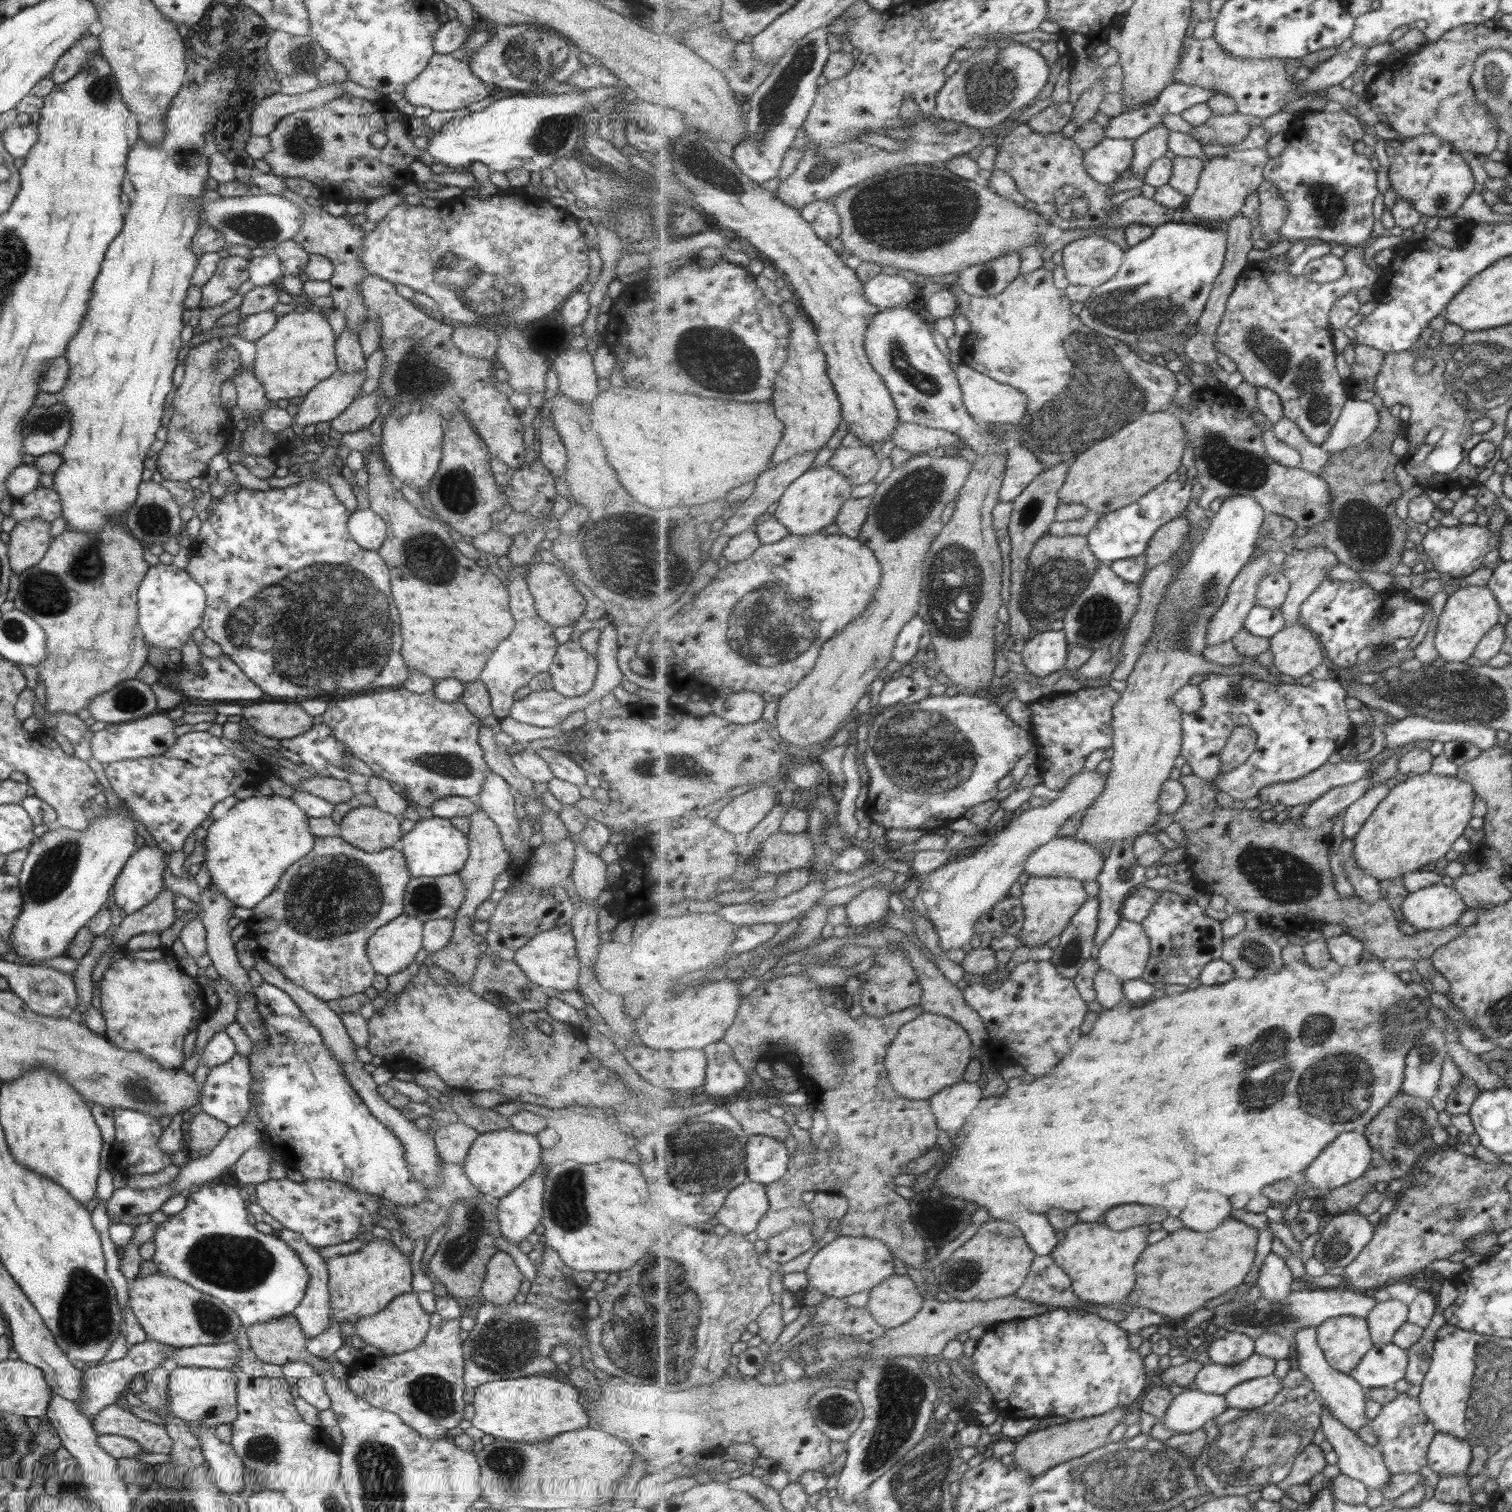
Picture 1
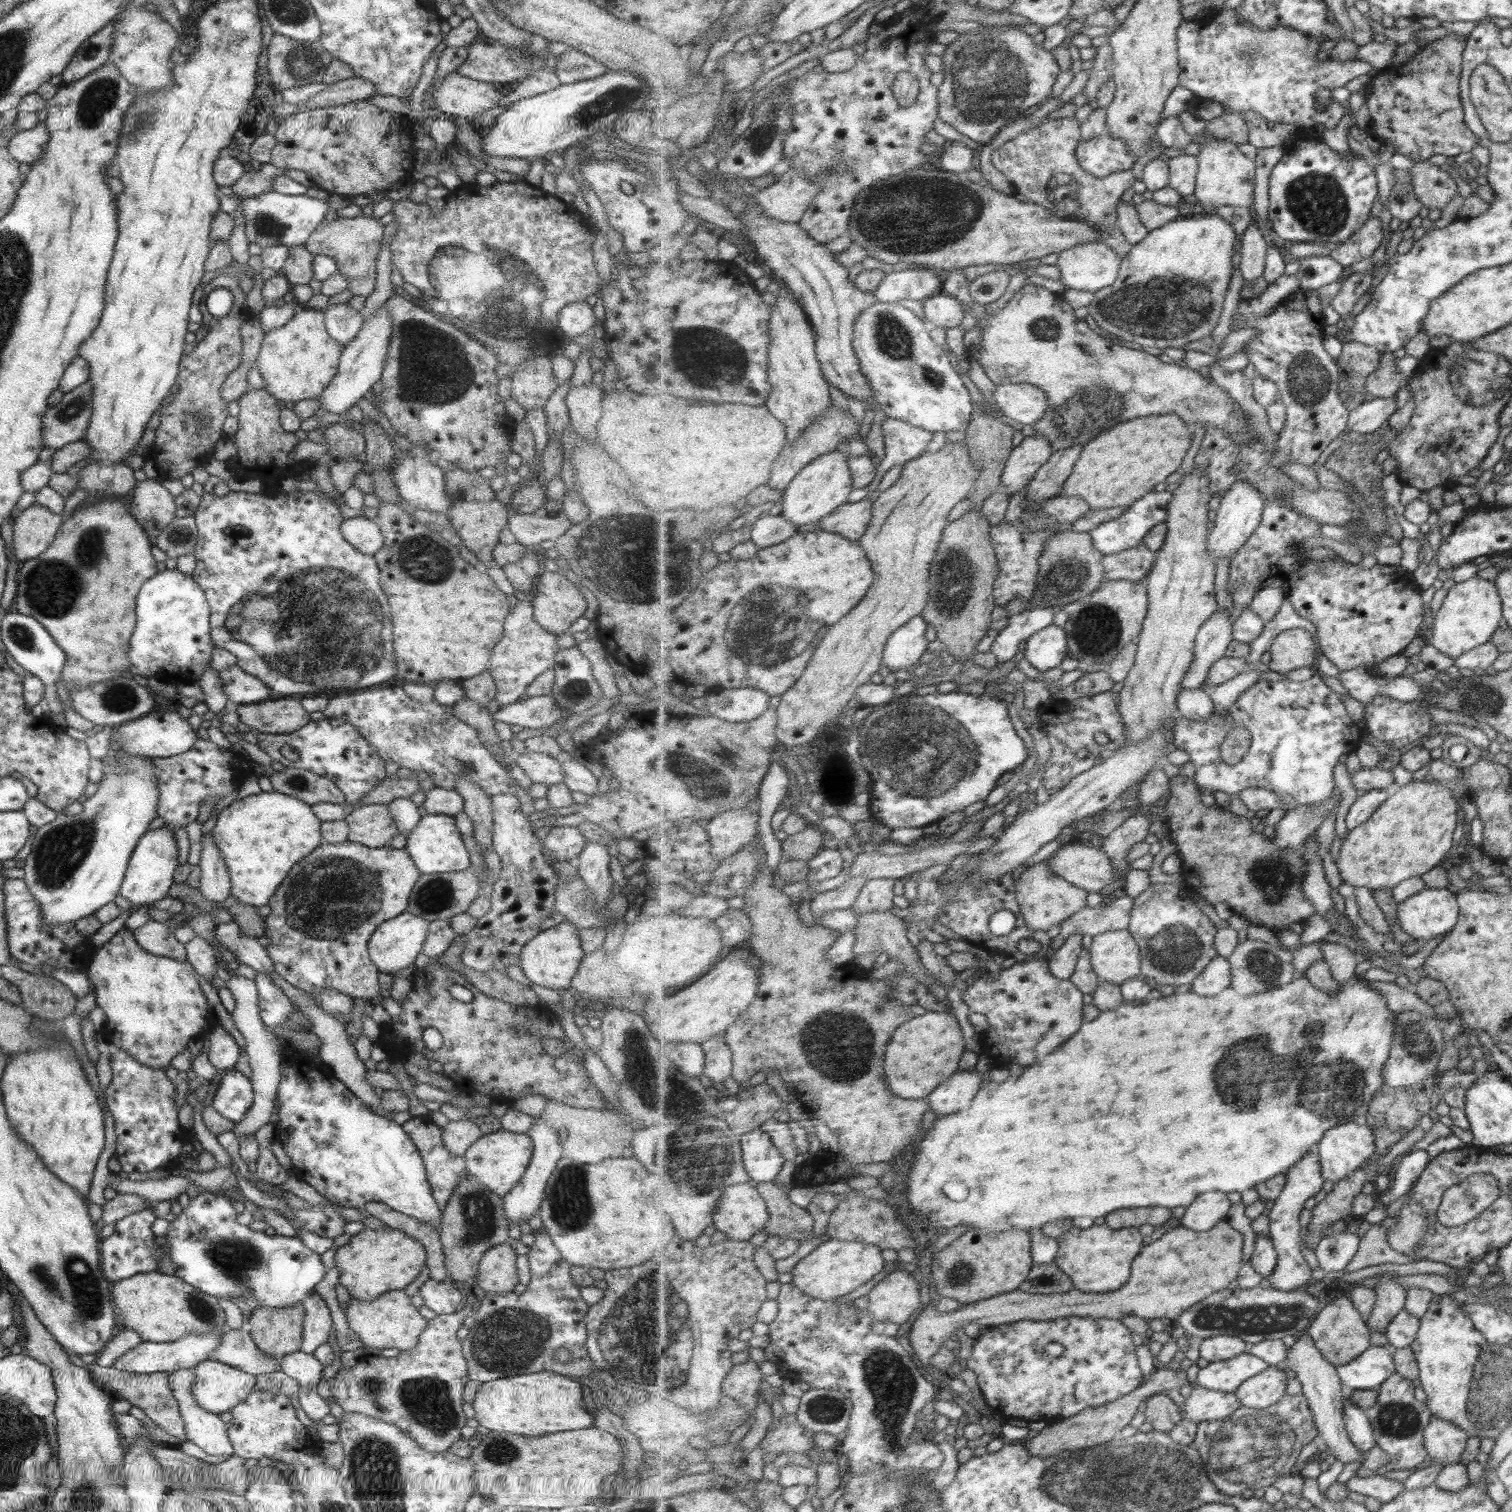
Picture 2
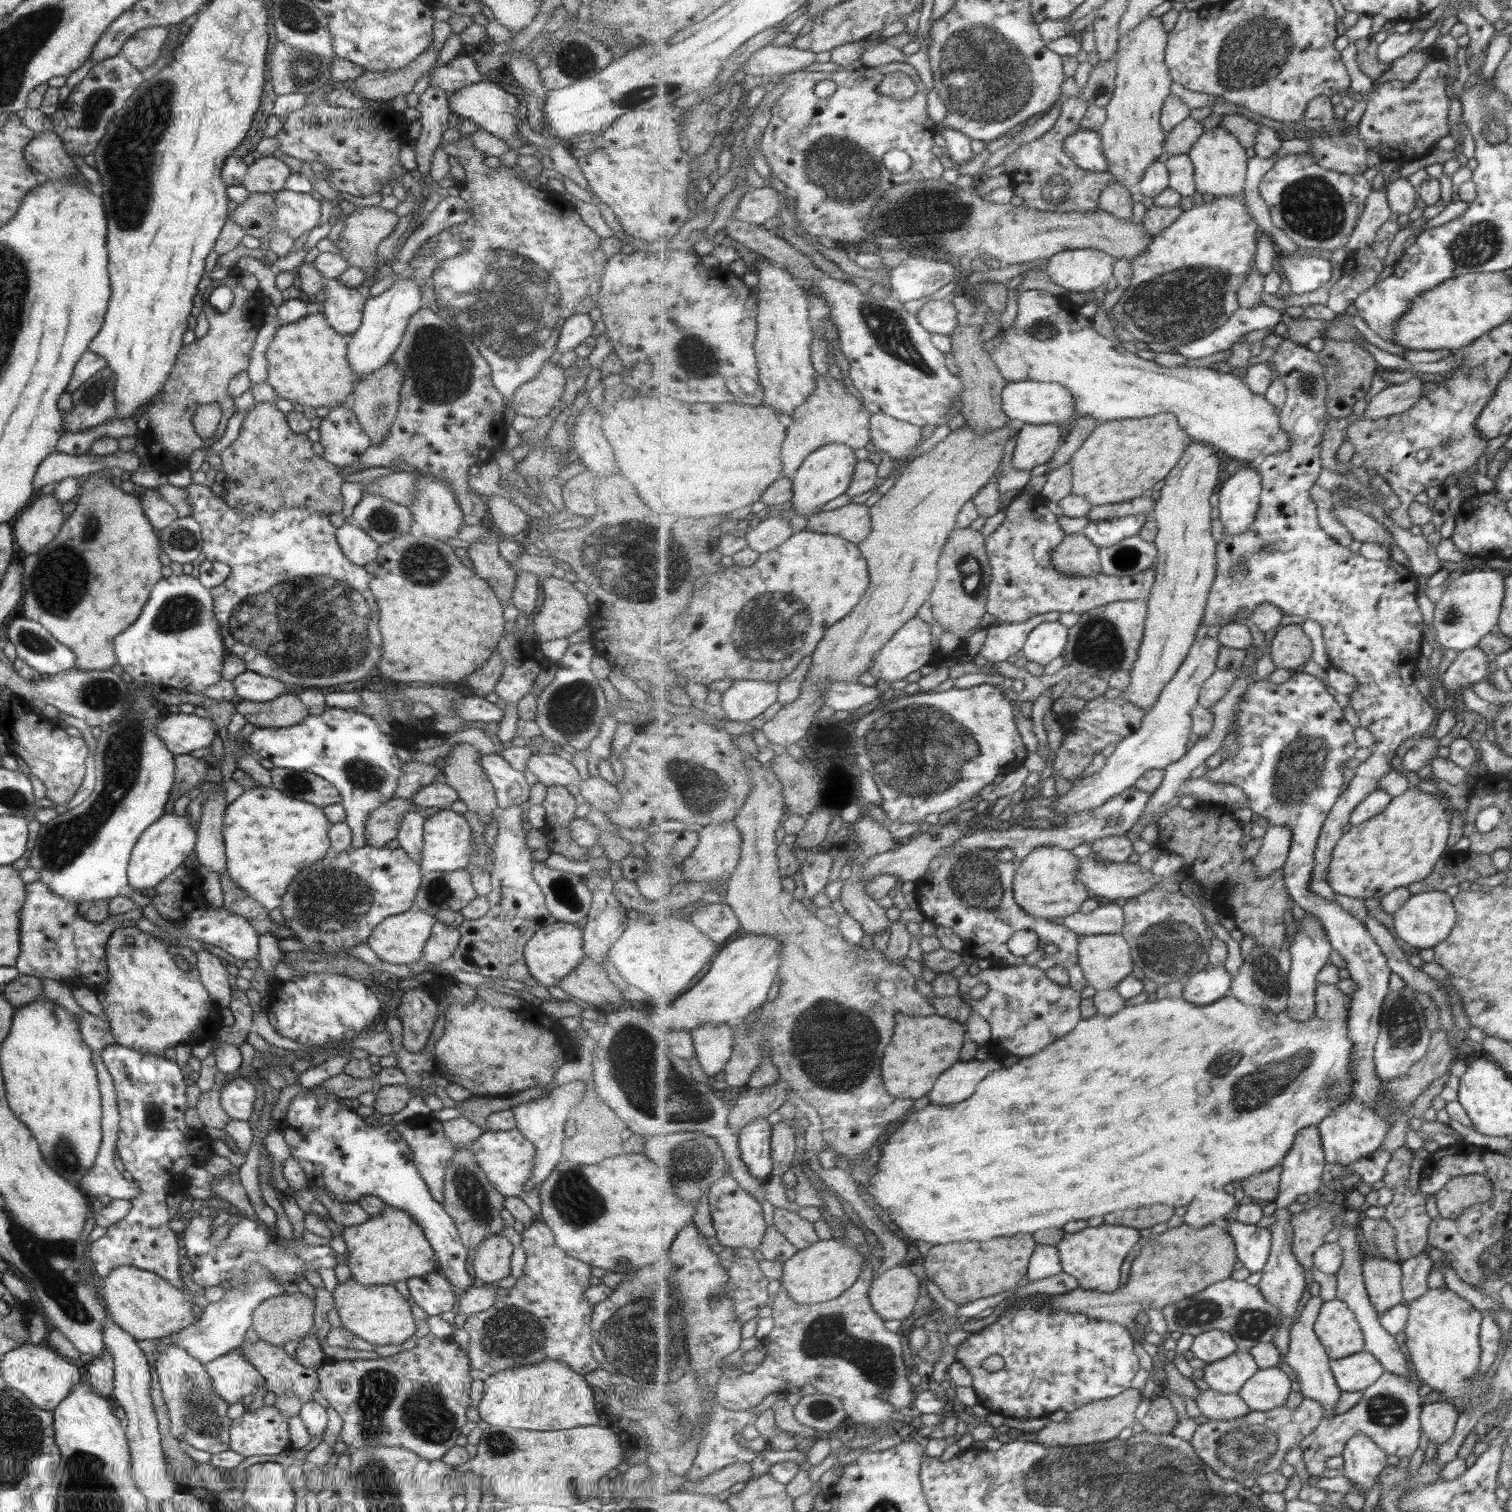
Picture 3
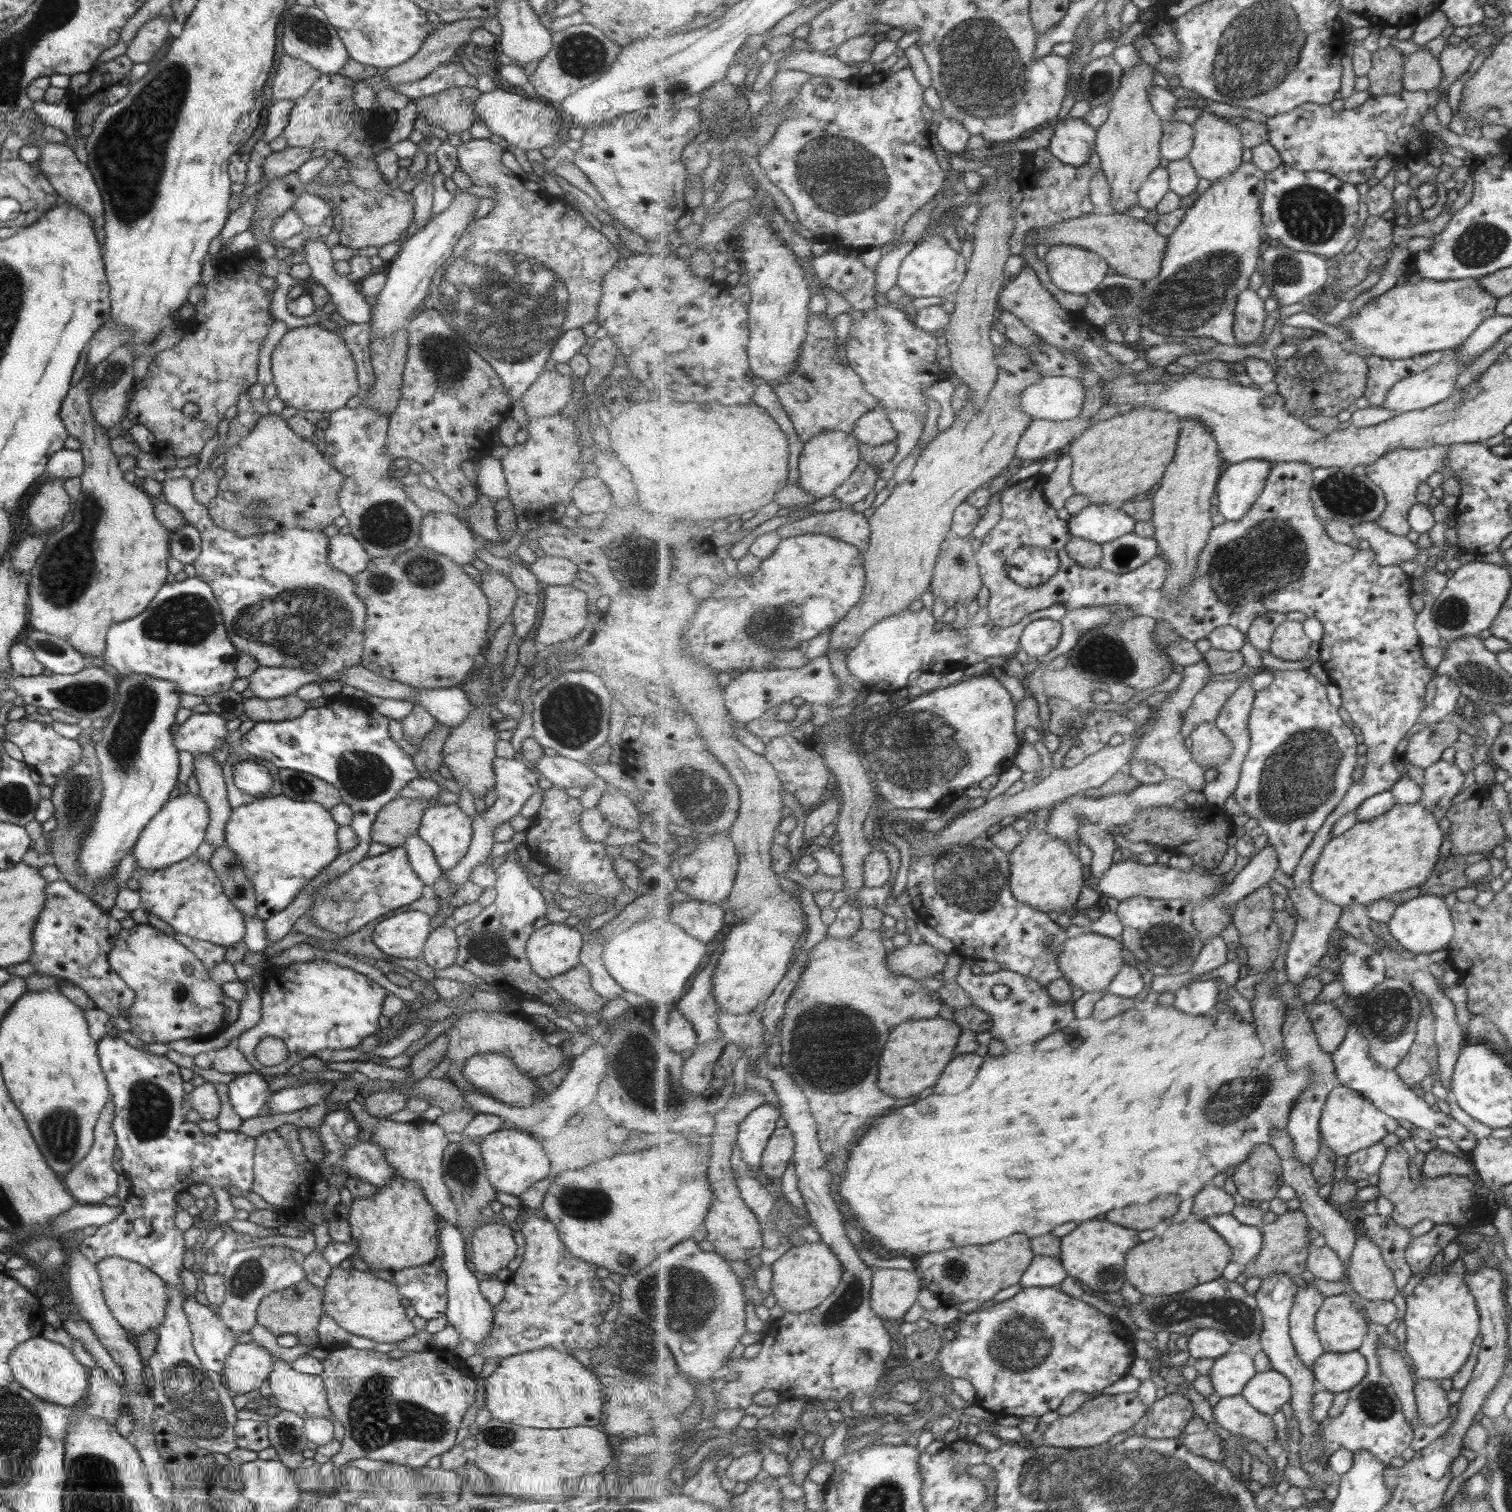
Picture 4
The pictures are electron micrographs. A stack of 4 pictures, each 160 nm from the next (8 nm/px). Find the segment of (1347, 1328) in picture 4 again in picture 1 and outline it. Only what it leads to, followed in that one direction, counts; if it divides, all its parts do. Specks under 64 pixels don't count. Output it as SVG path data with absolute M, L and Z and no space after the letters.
M1341 1315L1328 1318L1317 1327L1318 1343L1332 1367L1350 1374L1374 1348L1366 1318Z

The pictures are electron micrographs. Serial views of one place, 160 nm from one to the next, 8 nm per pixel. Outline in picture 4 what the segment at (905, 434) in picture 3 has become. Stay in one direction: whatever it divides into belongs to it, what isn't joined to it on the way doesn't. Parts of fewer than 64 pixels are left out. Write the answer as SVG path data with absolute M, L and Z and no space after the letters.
M875 409L859 418L853 433L861 444L881 446L896 443L898 430L886 415L885 410Z

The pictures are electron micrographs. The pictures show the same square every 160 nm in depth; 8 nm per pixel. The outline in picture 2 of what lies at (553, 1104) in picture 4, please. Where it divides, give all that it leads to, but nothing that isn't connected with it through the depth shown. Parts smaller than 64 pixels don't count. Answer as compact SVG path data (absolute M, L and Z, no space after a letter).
M535 1118L535 1122L529 1126L526 1135L532 1142L532 1155L529 1164L517 1184L505 1196L501 1197L506 1219L518 1226L522 1220L527 1221L540 1207L546 1182L555 1168L555 1162L561 1158L561 1146L559 1146L559 1140L557 1140L557 1132L544 1119Z

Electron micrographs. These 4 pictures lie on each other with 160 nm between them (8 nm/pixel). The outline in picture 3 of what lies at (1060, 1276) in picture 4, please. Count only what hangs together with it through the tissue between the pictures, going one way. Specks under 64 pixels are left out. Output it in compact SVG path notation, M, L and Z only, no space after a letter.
M1037 1243L1034 1254L1029 1260L1027 1276L1015 1287L1015 1290L1018 1292L1020 1286L1025 1286L1030 1280L1041 1280L1062 1272L1063 1268L1058 1247Z

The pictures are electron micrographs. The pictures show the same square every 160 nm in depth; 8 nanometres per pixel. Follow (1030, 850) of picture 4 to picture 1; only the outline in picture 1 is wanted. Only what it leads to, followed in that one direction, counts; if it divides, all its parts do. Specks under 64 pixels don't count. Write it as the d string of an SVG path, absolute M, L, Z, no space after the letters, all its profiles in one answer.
M1032 876L1021 889L1022 895L1019 897L1026 919L1019 940L1026 947L1045 946L1053 936L1060 936L1079 909L1090 899L1083 888L1083 881L1076 878Z

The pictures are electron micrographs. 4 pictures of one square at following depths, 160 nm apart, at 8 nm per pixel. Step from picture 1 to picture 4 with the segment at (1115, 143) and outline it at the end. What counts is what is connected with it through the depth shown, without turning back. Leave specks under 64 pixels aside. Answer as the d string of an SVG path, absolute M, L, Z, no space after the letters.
M1069 117L1056 123L1048 148L1062 162L1079 167L1091 158L1097 137L1098 129L1083 118Z

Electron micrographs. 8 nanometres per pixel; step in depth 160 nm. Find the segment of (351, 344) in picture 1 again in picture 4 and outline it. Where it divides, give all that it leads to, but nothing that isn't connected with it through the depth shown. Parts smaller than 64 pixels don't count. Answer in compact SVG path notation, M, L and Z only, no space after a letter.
M324 238L307 239L303 250L303 260L310 268L310 281L319 283L328 293L329 301L335 306L335 311L343 320L351 324L369 323L370 306L364 296L355 289L355 282L348 277L339 276L332 267L330 248L323 243Z

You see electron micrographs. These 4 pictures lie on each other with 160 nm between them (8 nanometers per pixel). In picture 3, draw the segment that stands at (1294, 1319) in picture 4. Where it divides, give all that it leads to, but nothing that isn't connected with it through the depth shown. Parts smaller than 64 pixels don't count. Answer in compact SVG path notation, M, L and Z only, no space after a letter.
M1320 1295L1310 1297L1306 1302L1304 1309L1300 1312L1296 1323L1290 1329L1290 1352L1288 1352L1286 1361L1288 1365L1296 1372L1297 1381L1300 1383L1301 1392L1313 1400L1322 1402L1326 1410L1325 1417L1336 1417L1336 1406L1342 1397L1341 1388L1339 1388L1334 1371L1330 1365L1330 1355L1327 1354L1326 1346L1323 1346L1314 1326L1320 1315L1324 1300Z

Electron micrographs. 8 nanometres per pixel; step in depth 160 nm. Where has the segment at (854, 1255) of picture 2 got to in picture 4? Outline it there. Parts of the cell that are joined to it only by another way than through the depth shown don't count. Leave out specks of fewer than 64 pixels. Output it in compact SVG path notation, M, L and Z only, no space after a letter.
M823 1241L803 1243L790 1248L772 1265L772 1294L776 1299L776 1311L805 1312L823 1304L841 1284L843 1263L832 1248Z

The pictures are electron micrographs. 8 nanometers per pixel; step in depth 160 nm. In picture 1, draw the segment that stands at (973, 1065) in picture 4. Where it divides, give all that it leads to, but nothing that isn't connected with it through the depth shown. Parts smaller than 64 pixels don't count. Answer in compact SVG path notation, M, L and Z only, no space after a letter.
M961 1082L935 1094L935 1098L931 1100L931 1108L938 1127L947 1134L959 1132L967 1116L979 1106L979 1100L983 1096L981 1090L981 1086L975 1082Z

